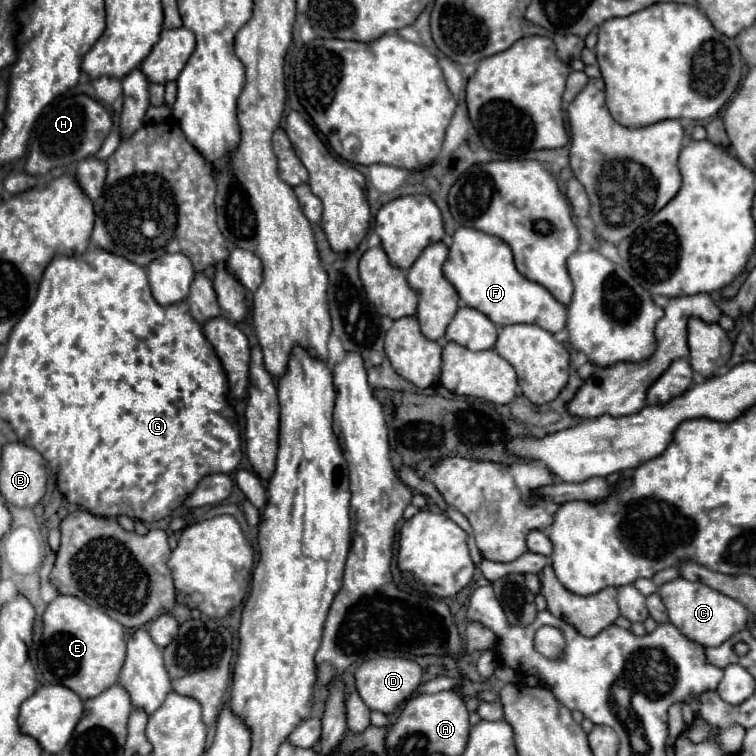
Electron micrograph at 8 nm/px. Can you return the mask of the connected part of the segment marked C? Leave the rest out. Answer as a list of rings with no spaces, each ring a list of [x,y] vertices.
[[[675,578],[667,584],[663,584],[659,588],[659,594],[663,598],[663,604],[667,606],[669,612],[669,620],[675,628],[679,628],[679,632],[683,632],[683,636],[687,636],[689,640],[709,648],[709,646],[719,646],[725,640],[729,640],[735,632],[741,632],[747,626],[747,608],[743,608],[743,604],[739,604],[735,598],[723,596],[721,592],[699,584],[699,582],[691,582],[685,578]]]

